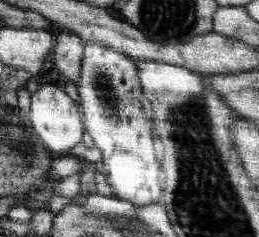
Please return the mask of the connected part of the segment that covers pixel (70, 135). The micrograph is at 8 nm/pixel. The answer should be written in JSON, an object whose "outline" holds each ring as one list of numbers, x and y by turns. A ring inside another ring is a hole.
{"outline":[[41,83,38,90,31,94,31,103,27,116,30,117,34,131,51,151,56,150,57,153,66,155,66,150,76,146,84,136,82,114,78,110,78,104,66,94,62,85]]}

